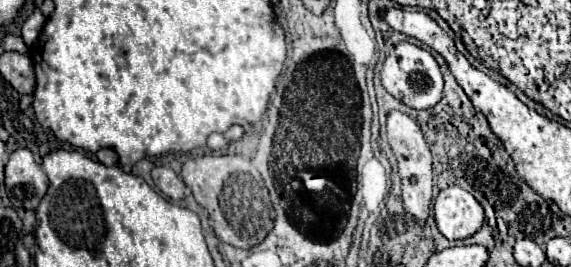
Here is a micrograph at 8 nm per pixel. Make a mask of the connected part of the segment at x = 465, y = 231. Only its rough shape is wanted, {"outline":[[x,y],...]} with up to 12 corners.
{"outline":[[456,185],[438,193],[434,217],[450,241],[472,237],[482,205]]}

